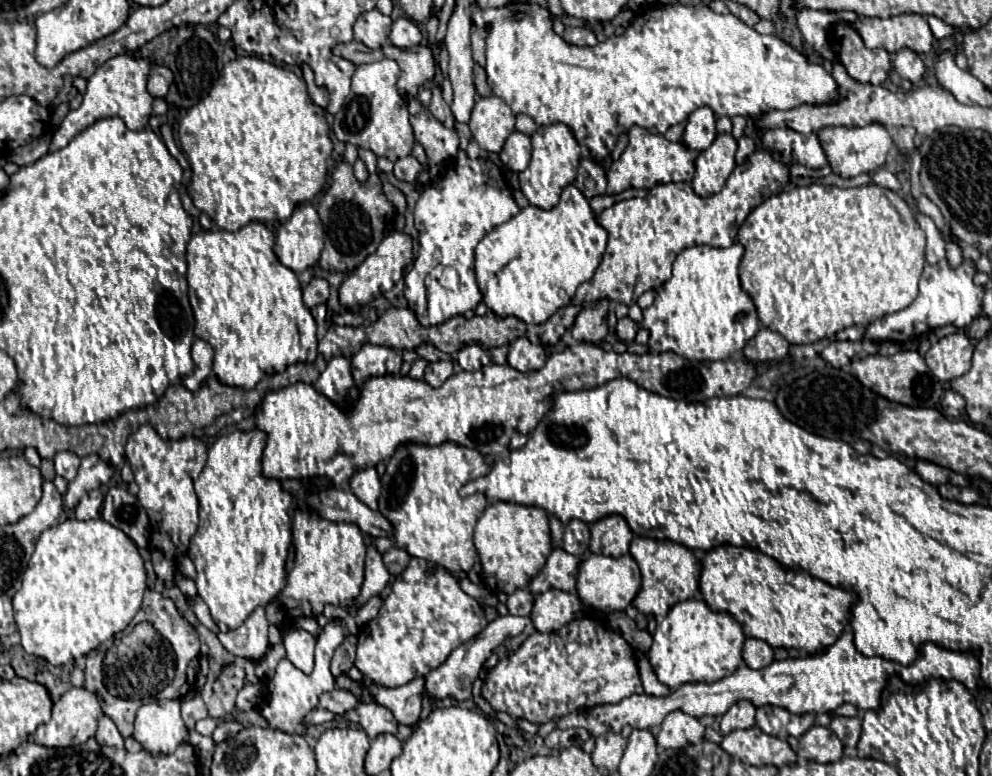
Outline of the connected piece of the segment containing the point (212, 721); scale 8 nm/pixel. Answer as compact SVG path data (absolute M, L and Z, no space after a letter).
M204 718L204 720L200 720L198 724L196 724L196 732L198 734L202 734L202 736L212 736L212 732L216 730L216 726L220 726L222 724L222 718Z

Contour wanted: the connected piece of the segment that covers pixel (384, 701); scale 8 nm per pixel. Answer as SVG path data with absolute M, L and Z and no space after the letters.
M352 668L348 672L352 682L364 684L366 690L370 692L372 700L384 708L390 708L398 724L404 726L414 726L420 718L422 712L422 692L424 692L424 678L418 676L410 684L404 684L400 688L382 688L382 686L370 686L362 680L362 674L358 668Z

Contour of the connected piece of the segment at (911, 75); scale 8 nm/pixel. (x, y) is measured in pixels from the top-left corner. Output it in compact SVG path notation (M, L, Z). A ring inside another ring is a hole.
M902 48L902 50L896 52L896 56L894 56L894 60L892 60L892 66L894 66L894 70L896 70L902 78L910 80L912 84L920 82L922 74L924 74L924 64L922 64L922 60L918 58L916 52L912 52L912 50L908 50L908 48Z

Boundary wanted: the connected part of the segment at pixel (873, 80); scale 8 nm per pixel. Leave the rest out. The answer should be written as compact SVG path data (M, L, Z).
M836 22L828 32L830 50L854 80L876 86L884 84L892 68L886 50L866 48L860 34L848 22Z

